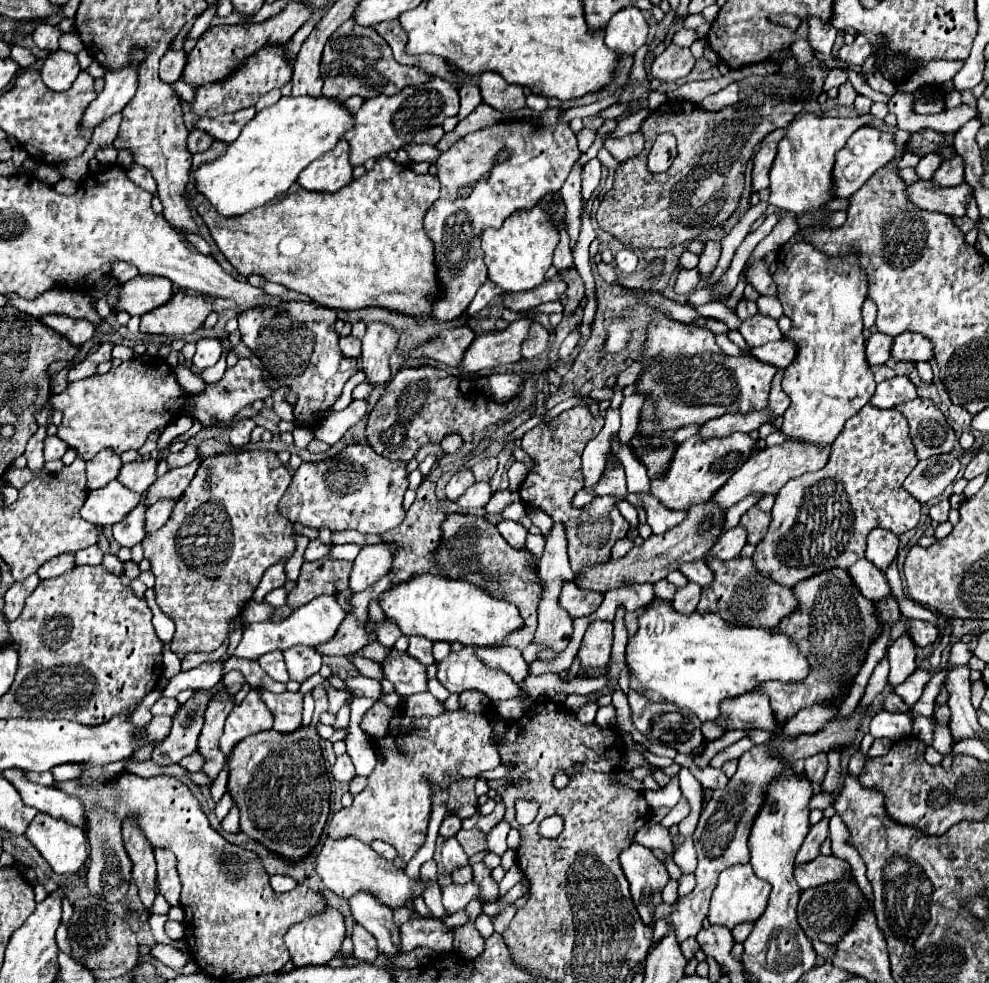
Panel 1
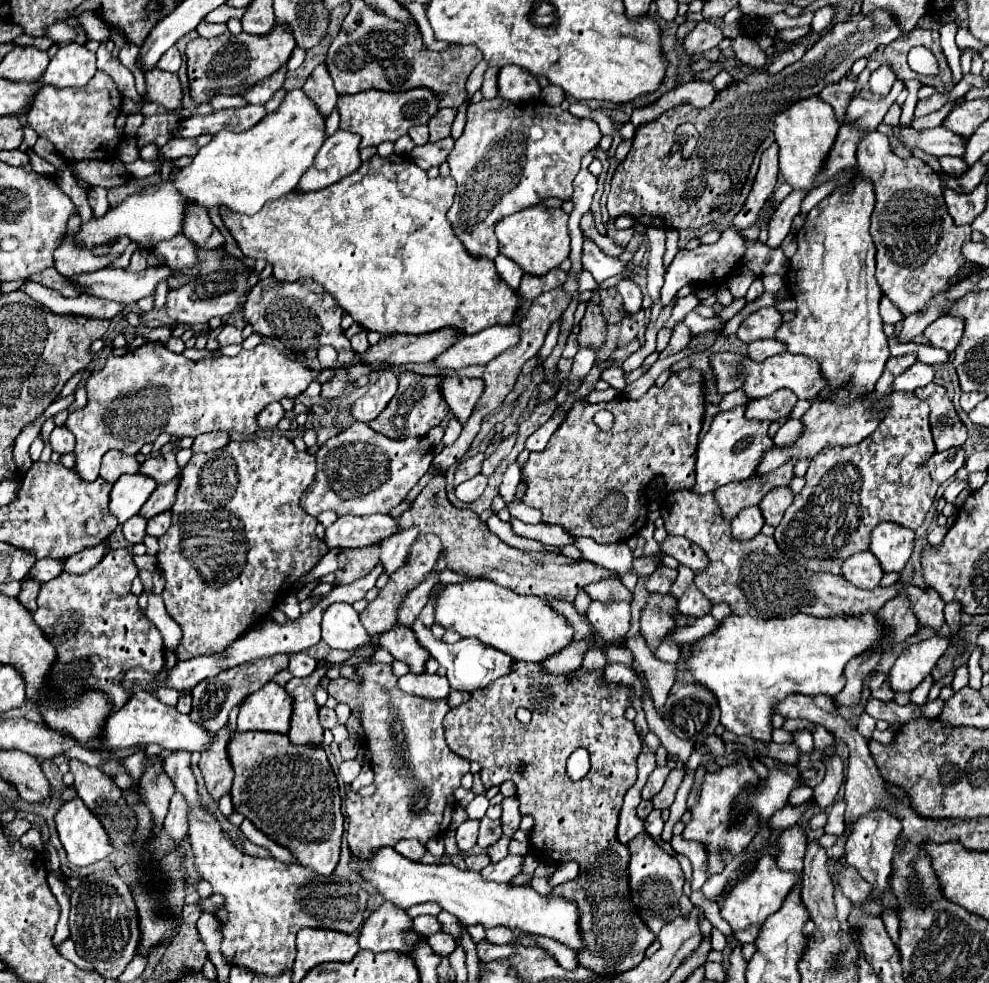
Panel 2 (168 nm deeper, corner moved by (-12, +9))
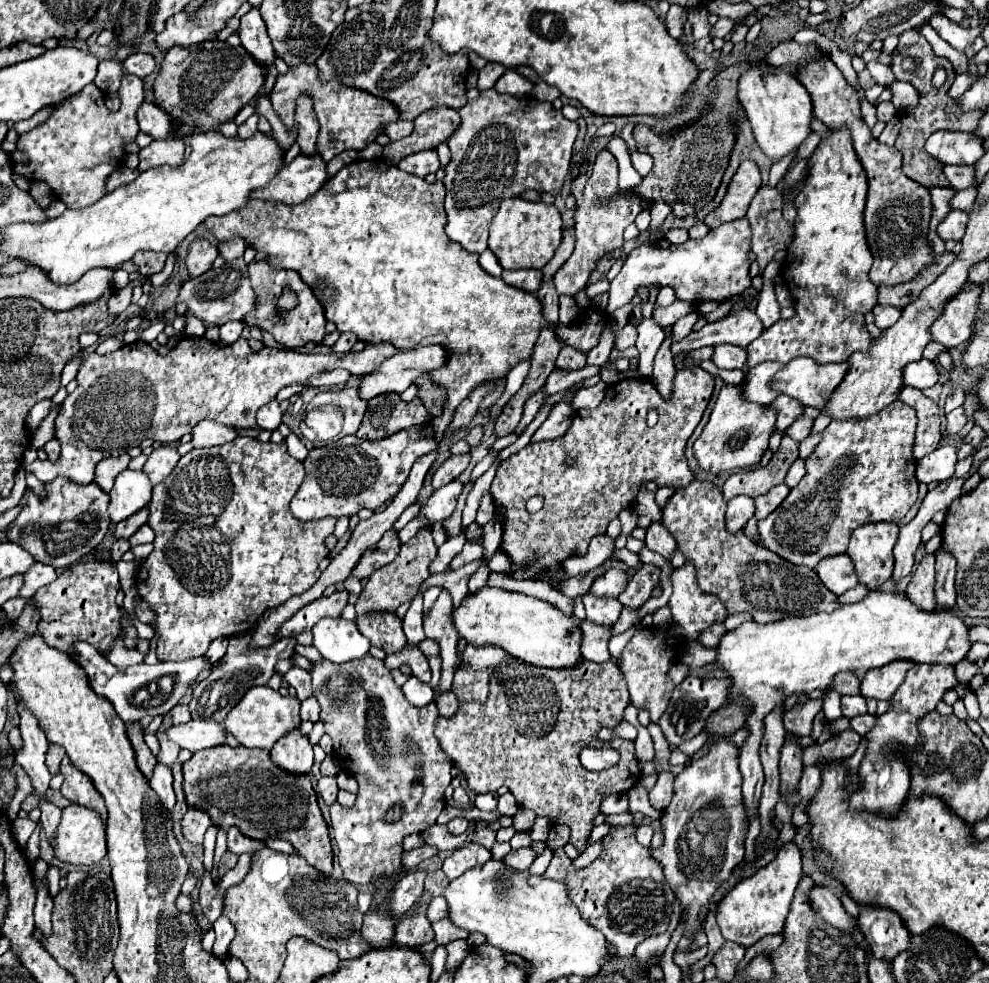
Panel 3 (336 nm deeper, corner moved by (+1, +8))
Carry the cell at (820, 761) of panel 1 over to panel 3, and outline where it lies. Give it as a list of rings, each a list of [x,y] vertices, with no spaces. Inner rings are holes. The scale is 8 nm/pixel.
[[[817,698],[817,700],[807,700],[801,706],[797,704],[789,712],[785,712],[785,716],[783,716],[785,732],[795,734],[795,736],[809,736],[813,718],[821,712],[821,706],[823,706],[823,700]]]

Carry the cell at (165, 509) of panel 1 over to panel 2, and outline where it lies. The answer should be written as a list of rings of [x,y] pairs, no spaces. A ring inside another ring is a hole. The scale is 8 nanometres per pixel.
[[[162,513],[162,515],[156,515],[148,521],[148,527],[146,527],[146,535],[152,535],[152,537],[160,537],[164,535],[164,531],[168,531],[170,527],[170,513]]]

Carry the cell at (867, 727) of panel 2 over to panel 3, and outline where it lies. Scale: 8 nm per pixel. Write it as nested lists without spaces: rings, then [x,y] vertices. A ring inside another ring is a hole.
[[[829,692],[829,694],[827,694],[827,698],[825,698],[825,702],[823,702],[823,712],[825,712],[827,720],[839,720],[839,718],[843,718],[839,700],[841,700],[841,696],[839,696],[837,692]]]

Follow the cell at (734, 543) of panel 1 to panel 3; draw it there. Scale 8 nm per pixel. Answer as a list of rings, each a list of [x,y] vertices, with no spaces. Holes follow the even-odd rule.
[[[737,496],[735,500],[727,502],[727,514],[725,514],[725,528],[729,534],[735,534],[743,530],[747,520],[755,514],[755,504],[753,498],[747,496]]]

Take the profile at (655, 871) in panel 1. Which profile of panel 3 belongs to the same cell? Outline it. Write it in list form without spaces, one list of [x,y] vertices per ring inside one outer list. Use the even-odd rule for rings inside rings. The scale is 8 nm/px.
[[[615,826],[603,838],[603,852],[583,870],[573,870],[571,860],[563,850],[555,850],[555,856],[545,870],[543,878],[561,880],[567,886],[571,902],[579,908],[579,914],[595,924],[605,938],[617,948],[619,956],[631,956],[635,948],[649,936],[659,936],[669,926],[673,892],[663,876],[663,866],[653,858],[649,848],[635,840],[635,826]]]

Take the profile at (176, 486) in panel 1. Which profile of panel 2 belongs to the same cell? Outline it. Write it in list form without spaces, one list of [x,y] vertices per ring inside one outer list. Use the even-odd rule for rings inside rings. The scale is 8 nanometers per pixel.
[[[178,477],[172,479],[170,483],[158,485],[156,491],[150,495],[148,503],[144,503],[144,507],[140,509],[140,515],[144,515],[144,519],[150,519],[154,515],[168,511],[176,499],[176,487],[178,487]]]

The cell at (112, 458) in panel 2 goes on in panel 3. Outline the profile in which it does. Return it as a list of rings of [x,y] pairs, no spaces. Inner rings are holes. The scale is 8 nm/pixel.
[[[121,454],[121,456],[111,456],[111,458],[105,458],[97,464],[95,468],[95,482],[101,486],[101,490],[109,492],[111,486],[113,486],[113,478],[123,472],[129,464],[129,454]]]

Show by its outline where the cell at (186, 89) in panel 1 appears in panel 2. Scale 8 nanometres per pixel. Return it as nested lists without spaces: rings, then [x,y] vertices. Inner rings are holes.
[[[215,95],[209,102],[214,110],[229,107],[240,108],[248,105],[248,102],[240,96]]]

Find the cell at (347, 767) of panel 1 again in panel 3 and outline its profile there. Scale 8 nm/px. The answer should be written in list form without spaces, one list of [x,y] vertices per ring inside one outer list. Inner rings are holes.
[[[321,776],[319,778],[319,792],[321,792],[321,796],[323,796],[323,800],[327,804],[335,802],[337,800],[337,792],[339,792],[337,776]]]

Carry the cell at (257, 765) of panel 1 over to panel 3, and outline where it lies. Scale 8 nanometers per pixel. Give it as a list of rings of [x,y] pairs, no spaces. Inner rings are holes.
[[[225,744],[219,748],[205,748],[203,752],[193,754],[191,760],[183,764],[183,774],[185,774],[183,790],[187,796],[187,804],[195,808],[205,808],[213,824],[221,828],[237,826],[245,836],[255,838],[255,840],[267,840],[267,838],[287,840],[295,848],[295,854],[303,856],[307,864],[311,864],[315,870],[323,874],[331,874],[333,850],[331,850],[329,830],[321,814],[317,794],[313,790],[309,774],[293,774],[279,768],[277,764],[273,764],[267,750],[255,750],[255,748],[245,748],[245,746],[231,748]]]

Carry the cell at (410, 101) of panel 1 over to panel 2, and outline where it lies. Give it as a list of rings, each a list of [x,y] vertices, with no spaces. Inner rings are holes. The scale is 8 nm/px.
[[[410,89],[404,93],[386,93],[386,91],[362,91],[356,95],[342,95],[338,99],[340,113],[340,129],[358,133],[362,137],[360,149],[370,145],[380,145],[384,141],[396,141],[406,135],[406,131],[416,123],[428,123],[432,115],[438,111],[438,97],[428,89]]]

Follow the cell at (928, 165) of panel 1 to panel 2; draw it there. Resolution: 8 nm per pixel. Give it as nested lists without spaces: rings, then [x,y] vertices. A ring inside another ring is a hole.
[[[944,157],[940,159],[940,165],[942,165],[942,171],[952,177],[960,177],[968,171],[968,165],[964,165],[960,157]]]

